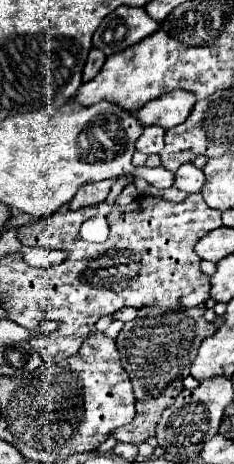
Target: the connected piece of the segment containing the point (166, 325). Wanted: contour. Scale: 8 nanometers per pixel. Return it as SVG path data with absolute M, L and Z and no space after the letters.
M205 305L191 309L179 309L175 313L165 313L159 317L137 317L121 329L115 339L119 353L123 355L123 367L131 375L131 383L137 399L137 415L133 423L115 431L117 441L141 445L155 435L155 427L161 413L171 407L175 397L183 391L183 379L189 375L191 361L197 355L201 341L215 333L217 325L205 321Z

